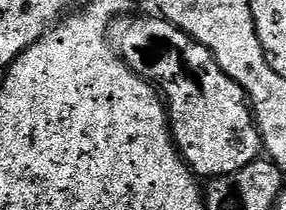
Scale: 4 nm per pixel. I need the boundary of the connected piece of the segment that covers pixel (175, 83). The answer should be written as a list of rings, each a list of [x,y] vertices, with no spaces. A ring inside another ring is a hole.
[[[124,16],[112,22],[109,31],[111,45],[133,73],[141,75],[145,81],[154,84],[161,91],[171,124],[171,137],[191,173],[200,179],[210,180],[241,172],[245,164],[257,161],[261,157],[263,141],[259,129],[255,127],[255,115],[251,112],[247,93],[236,82],[229,80],[225,72],[221,72],[217,60],[207,49],[178,30],[172,22],[166,22],[161,16],[135,17]]]

